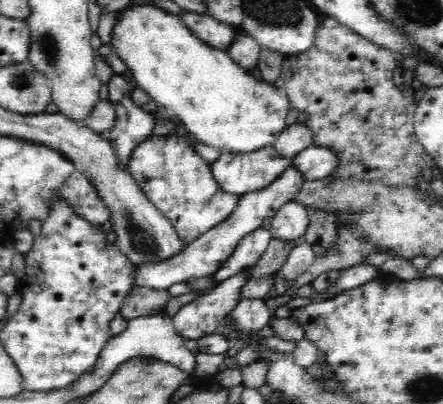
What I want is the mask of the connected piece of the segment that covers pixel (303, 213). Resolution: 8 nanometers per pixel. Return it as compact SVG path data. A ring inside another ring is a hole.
M296 201L280 207L273 216L271 233L273 239L301 242L309 227L309 210Z

